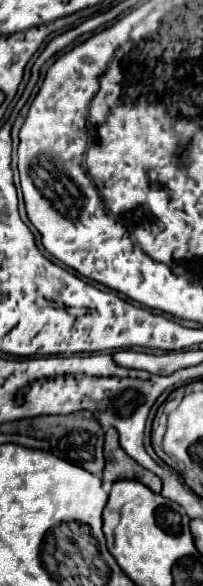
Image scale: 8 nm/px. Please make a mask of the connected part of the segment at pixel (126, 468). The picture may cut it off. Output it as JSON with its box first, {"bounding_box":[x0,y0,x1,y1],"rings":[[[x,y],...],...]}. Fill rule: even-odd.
{"bounding_box":[102,429,162,493],"rings":[[[114,429],[106,431],[104,459],[106,459],[104,479],[102,479],[104,485],[112,485],[116,481],[130,479],[130,481],[144,483],[154,493],[162,491],[162,481],[154,473],[150,473],[148,469],[142,469],[142,465],[138,465],[134,459],[126,457],[126,453],[122,453],[122,447],[118,445],[118,433]]]}

